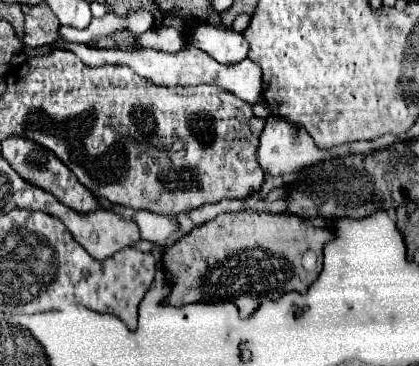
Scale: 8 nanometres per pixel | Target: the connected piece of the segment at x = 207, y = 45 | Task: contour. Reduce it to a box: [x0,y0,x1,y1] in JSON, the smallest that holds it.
[188,24,248,64]

